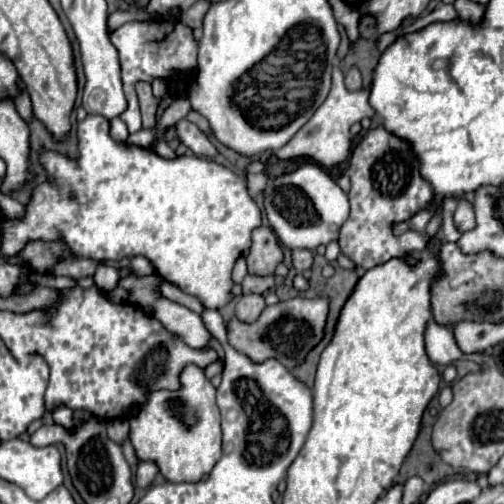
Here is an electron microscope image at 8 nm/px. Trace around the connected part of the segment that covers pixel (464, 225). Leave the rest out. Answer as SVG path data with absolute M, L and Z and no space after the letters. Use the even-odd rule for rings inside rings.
M459 199L453 221L455 221L457 231L461 231L461 233L475 229L475 213L473 213L473 207L471 207L471 203L467 199Z

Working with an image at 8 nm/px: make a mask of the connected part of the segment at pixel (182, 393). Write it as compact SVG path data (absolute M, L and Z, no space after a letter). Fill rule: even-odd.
M187 365L179 375L181 387L175 391L161 389L161 391L147 391L145 401L139 403L129 419L129 441L133 443L135 455L139 461L153 461L159 467L159 473L171 483L197 483L203 475L213 469L217 457L221 457L221 413L215 403L215 387L205 377L203 369L197 365Z

